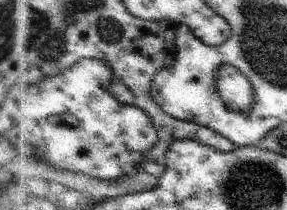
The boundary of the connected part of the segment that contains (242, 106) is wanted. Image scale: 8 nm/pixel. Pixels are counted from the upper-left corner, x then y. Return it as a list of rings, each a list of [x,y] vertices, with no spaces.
[[[233,64],[219,70],[218,88],[224,102],[237,113],[251,113],[255,110],[257,94],[255,84],[248,75]]]

